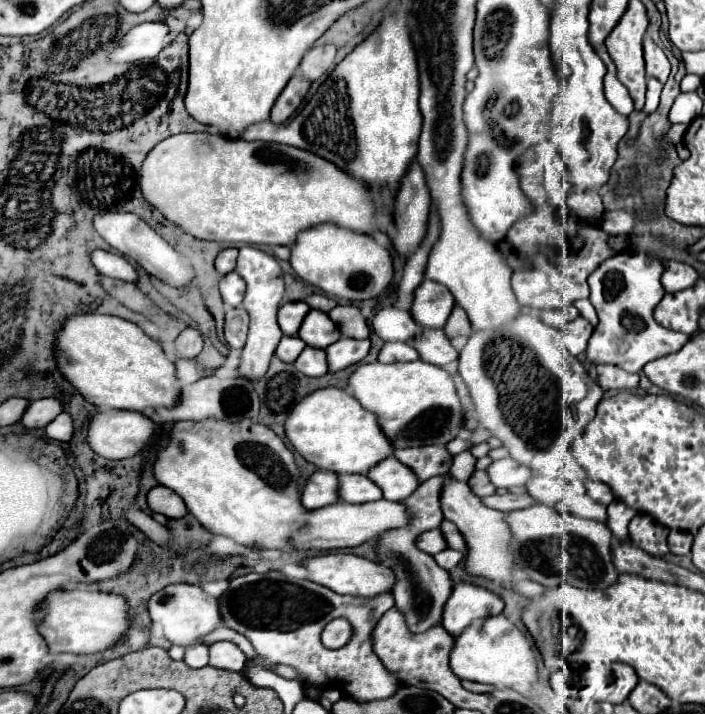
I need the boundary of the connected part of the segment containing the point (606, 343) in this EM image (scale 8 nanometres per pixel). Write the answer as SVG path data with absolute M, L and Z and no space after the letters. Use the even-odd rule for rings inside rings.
M633 249L601 261L589 275L589 299L599 315L599 325L587 347L587 359L591 363L613 363L625 371L641 371L641 367L655 359L655 355L663 357L685 345L689 337L669 331L653 319L653 307L661 301L661 295L665 295L661 285L663 269L663 261L653 253Z

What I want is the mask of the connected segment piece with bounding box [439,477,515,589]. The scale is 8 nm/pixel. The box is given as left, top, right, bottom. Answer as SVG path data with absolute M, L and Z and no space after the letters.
M447 477L447 481L443 483L439 503L445 519L453 521L467 541L467 561L465 561L467 571L471 575L483 575L487 579L493 579L503 587L511 589L515 567L511 561L511 551L507 549L511 533L505 523L505 513L485 507L481 499L471 491L467 481L457 481L455 477Z

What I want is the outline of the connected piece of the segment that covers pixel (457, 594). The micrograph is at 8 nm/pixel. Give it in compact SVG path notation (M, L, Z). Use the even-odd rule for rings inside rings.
M455 583L445 603L441 625L455 637L471 621L485 615L499 615L501 611L503 601L495 593L471 583Z

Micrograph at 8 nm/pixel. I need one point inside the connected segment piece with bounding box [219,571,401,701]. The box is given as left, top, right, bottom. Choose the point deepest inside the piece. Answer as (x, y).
(283, 617)

